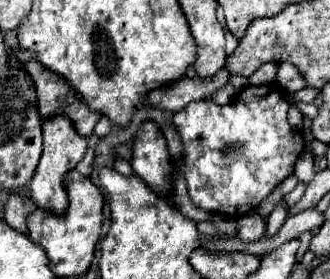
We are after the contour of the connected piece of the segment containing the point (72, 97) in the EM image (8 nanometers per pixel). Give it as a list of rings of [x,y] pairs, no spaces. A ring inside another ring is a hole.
[[[30,59],[22,67],[32,77],[36,87],[40,117],[50,119],[56,115],[66,115],[78,135],[90,137],[100,113],[90,113],[90,109],[82,105],[82,99],[70,89],[70,85],[66,85],[66,81],[62,81],[62,77],[56,73],[50,73],[40,61]]]

